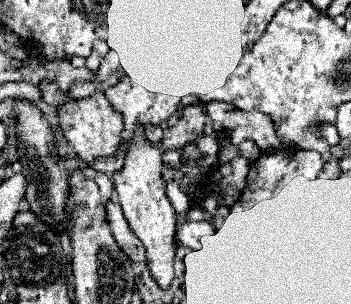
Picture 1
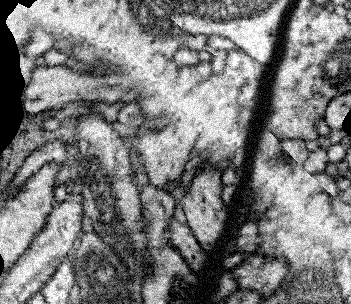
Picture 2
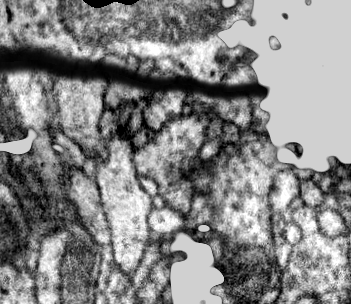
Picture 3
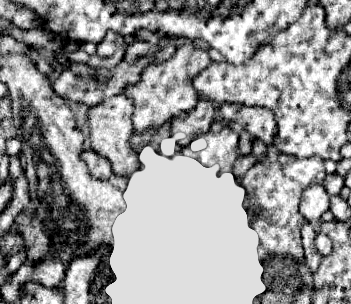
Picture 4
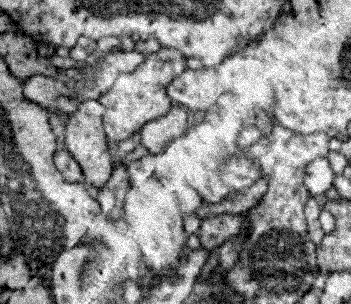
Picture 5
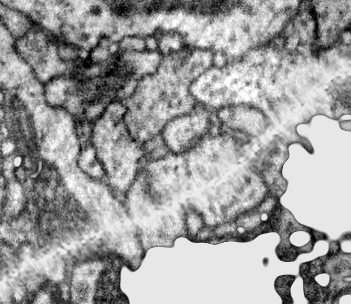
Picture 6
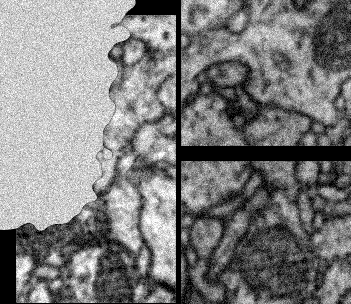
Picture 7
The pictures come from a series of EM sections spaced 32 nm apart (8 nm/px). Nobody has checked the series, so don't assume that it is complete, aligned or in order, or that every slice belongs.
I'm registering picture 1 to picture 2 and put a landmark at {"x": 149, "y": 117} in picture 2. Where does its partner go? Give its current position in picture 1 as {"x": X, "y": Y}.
{"x": 75, "y": 98}

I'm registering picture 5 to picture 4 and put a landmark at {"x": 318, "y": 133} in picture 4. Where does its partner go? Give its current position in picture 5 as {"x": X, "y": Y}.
{"x": 322, "y": 109}

